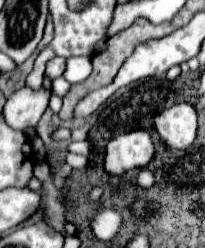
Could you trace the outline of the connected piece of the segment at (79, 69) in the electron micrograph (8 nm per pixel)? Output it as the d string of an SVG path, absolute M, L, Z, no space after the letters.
M74 56L74 58L68 58L68 64L66 64L66 72L64 72L64 78L72 84L76 82L82 82L92 70L92 64L90 64L90 56Z

